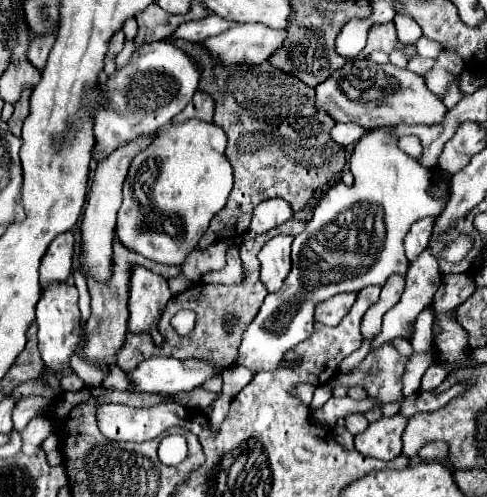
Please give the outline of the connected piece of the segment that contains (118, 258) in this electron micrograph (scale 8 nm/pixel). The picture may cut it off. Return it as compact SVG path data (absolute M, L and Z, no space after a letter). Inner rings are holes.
M117 237L113 239L113 273L111 273L111 279L105 283L99 283L95 279L87 281L89 293L91 293L91 317L85 323L83 353L85 353L85 359L91 363L115 365L113 357L115 357L119 345L125 341L125 335L129 333L129 329L127 329L127 319L129 319L127 299L129 299L129 277L131 277L133 265L143 265L145 269L151 269L166 279L178 275L181 271L180 266L157 265L157 263L141 257L139 253L133 253L131 249L123 247Z

